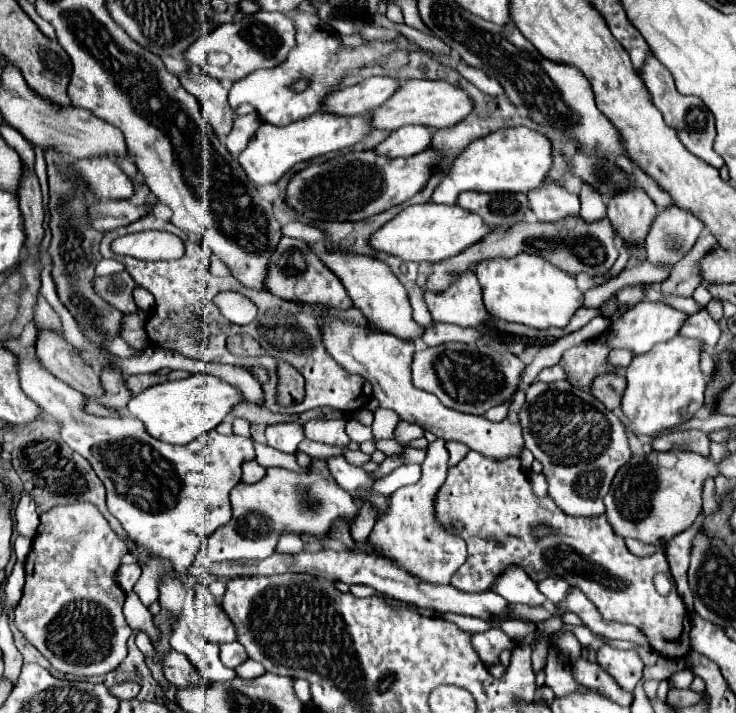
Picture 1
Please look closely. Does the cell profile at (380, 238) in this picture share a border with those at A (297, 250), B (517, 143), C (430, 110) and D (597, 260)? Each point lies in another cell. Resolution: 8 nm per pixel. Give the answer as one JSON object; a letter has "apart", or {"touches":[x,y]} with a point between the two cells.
{"A":"apart","B":{"touches":[443,203]},"C":"apart","D":{"touches":[465,249]}}

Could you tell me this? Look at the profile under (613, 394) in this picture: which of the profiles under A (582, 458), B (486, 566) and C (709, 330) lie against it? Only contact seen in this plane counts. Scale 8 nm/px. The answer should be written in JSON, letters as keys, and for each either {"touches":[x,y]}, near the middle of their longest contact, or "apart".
{"A":{"touches":[600,401]},"B":"apart","C":"apart"}

